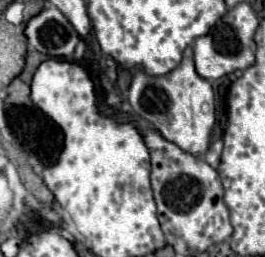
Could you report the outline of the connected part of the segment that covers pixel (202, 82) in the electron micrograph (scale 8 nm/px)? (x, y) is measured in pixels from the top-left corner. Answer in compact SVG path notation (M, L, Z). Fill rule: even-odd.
M185 48L181 64L165 76L149 76L143 70L137 70L129 88L129 104L135 116L151 122L163 138L177 144L185 152L199 156L209 148L209 136L215 124L213 90L211 84L197 74L191 48Z

